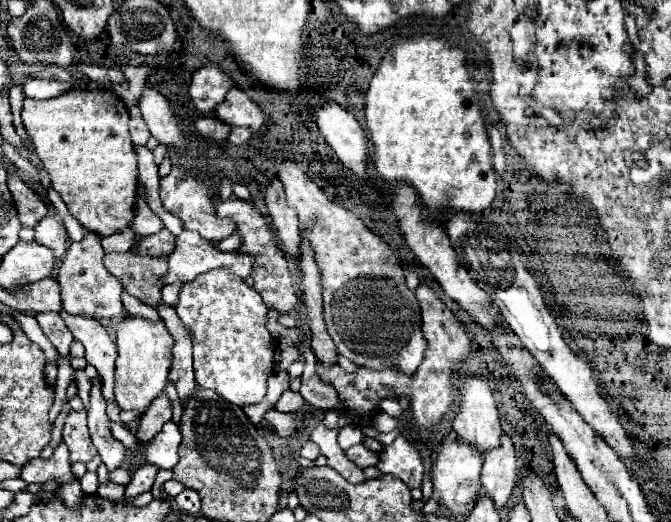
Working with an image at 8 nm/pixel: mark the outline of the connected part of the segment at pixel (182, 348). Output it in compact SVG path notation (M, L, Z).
M158 301L156 309L158 309L162 321L166 323L168 331L174 337L174 349L172 349L174 361L172 361L172 367L170 367L168 381L176 387L176 393L180 397L182 407L186 407L188 399L192 397L192 393L196 389L194 371L192 371L192 343L190 343L190 337L184 329L180 317L176 315L174 307L166 305L164 301Z

